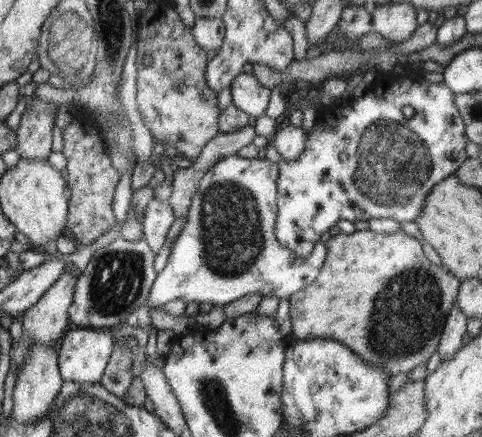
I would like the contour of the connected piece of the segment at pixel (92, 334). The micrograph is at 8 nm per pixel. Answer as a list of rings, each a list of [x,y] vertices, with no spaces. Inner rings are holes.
[[[68,329],[61,344],[57,362],[63,381],[100,383],[113,350],[113,336],[109,330]]]

